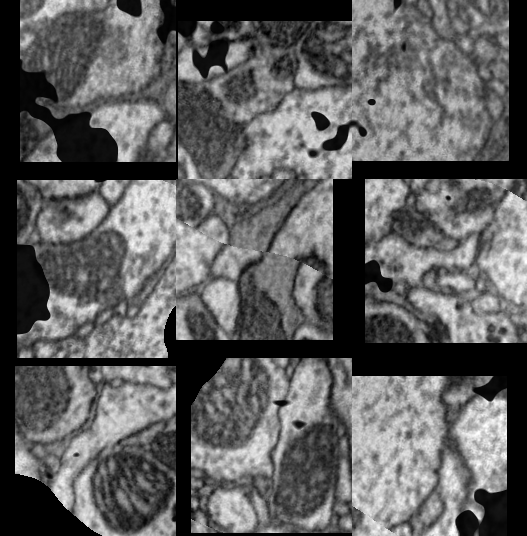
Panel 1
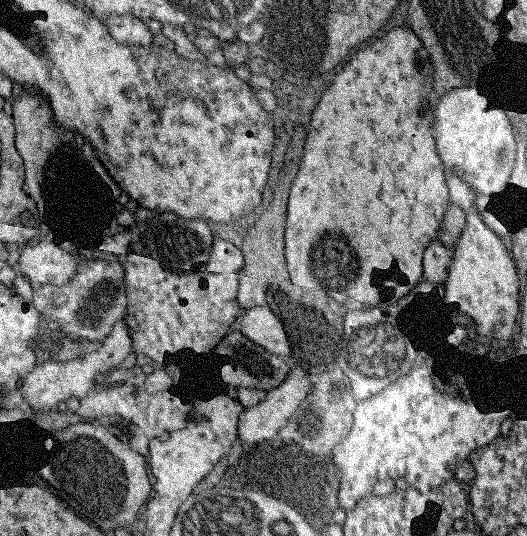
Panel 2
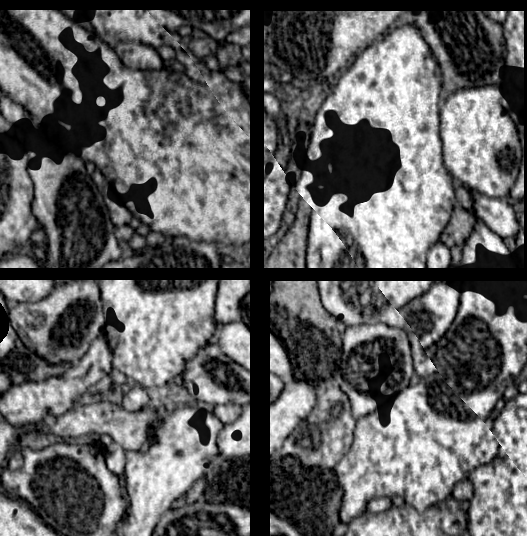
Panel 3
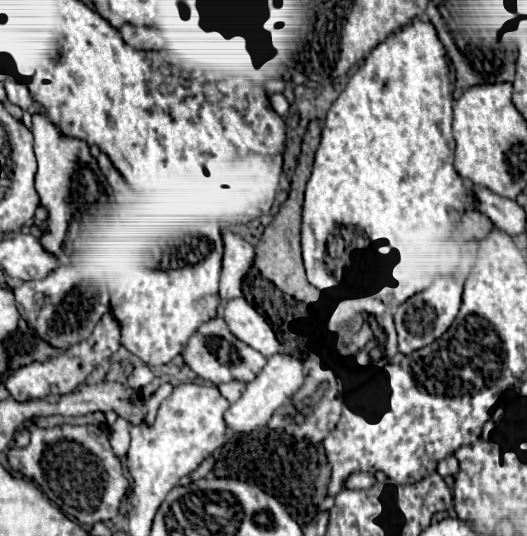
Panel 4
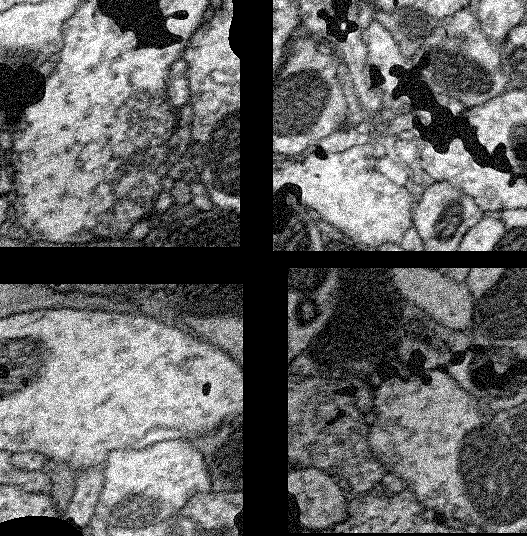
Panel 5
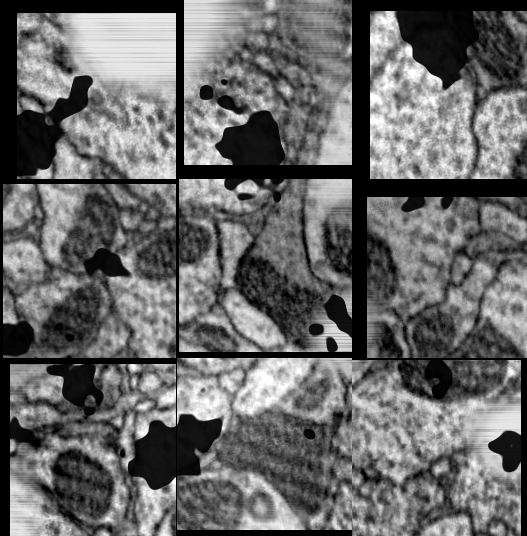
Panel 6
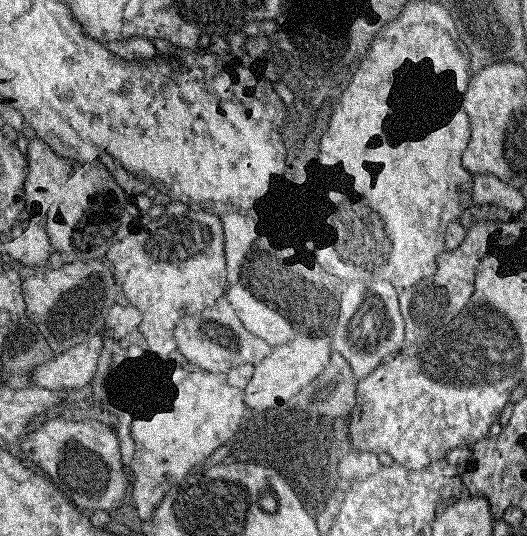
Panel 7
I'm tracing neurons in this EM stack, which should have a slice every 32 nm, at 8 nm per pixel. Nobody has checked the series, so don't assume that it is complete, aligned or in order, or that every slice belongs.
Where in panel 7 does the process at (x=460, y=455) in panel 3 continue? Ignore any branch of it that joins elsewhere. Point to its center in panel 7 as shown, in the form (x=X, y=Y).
(x=443, y=393)

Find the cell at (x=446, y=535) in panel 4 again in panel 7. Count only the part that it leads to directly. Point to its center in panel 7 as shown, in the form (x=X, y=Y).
(x=461, y=534)

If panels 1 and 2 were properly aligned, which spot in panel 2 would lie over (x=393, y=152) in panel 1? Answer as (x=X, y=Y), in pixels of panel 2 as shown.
(x=197, y=186)

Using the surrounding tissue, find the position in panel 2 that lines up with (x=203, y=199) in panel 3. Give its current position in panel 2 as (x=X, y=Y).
(x=192, y=175)

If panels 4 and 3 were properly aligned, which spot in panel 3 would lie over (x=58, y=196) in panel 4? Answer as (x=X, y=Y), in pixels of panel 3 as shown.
(x=52, y=216)

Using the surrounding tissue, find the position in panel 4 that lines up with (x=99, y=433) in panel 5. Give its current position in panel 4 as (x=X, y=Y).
(x=433, y=179)

